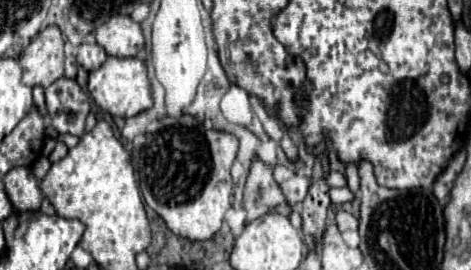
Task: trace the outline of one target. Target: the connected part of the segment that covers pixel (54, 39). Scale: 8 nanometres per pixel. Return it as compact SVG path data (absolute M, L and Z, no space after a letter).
M58 25L44 27L22 51L18 63L24 69L22 83L50 87L64 77L64 37Z

